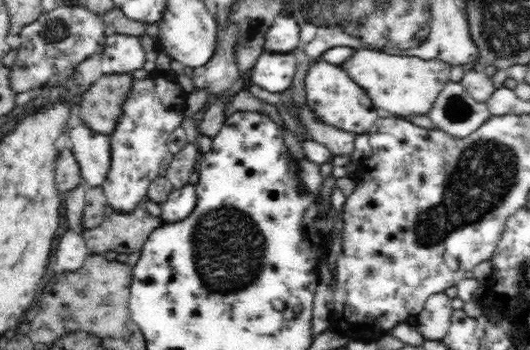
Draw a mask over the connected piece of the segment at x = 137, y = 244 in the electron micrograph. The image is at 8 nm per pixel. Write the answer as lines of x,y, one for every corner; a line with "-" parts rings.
146,194
140,203
131,212
116,212
110,204
104,208
103,220
96,228
82,230
84,241
88,246
89,253
103,254
107,251
116,251
116,253
126,256
130,253
138,253
142,249
143,243
148,236
162,223
160,216
154,217
145,209
145,203
150,201
150,196

